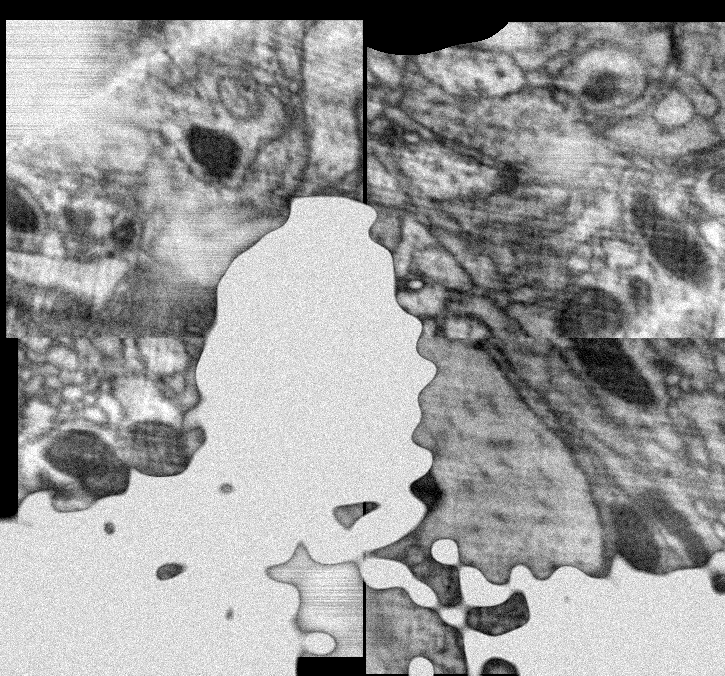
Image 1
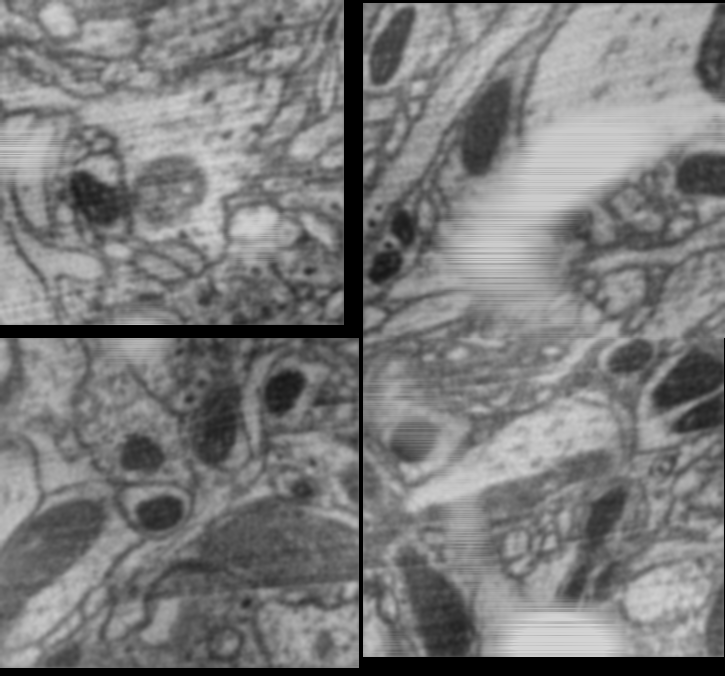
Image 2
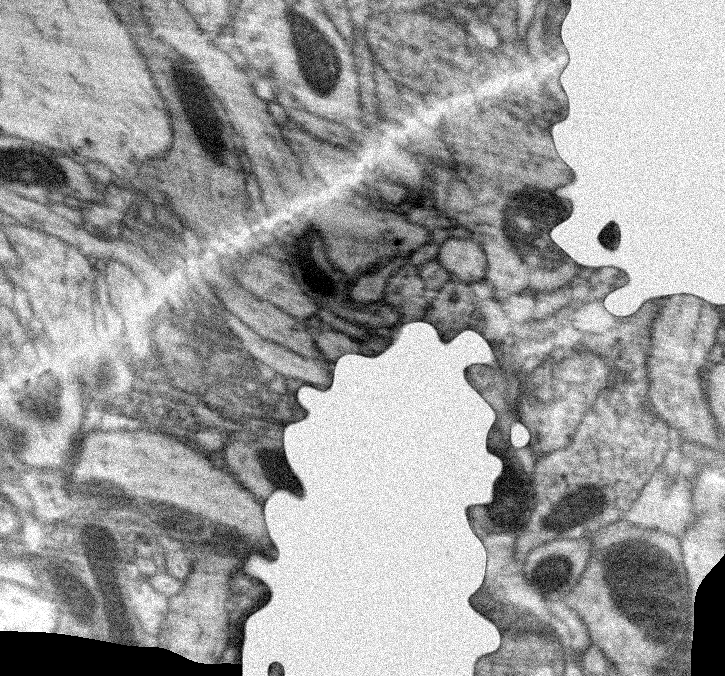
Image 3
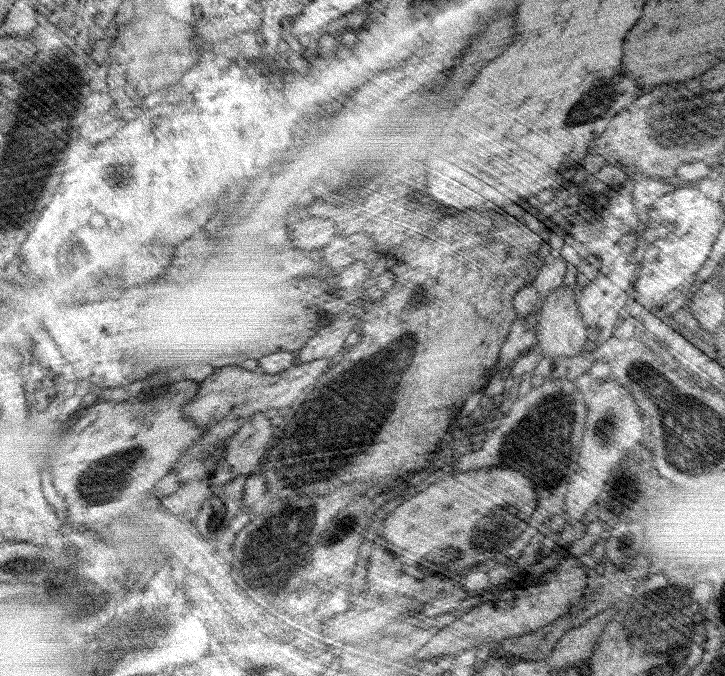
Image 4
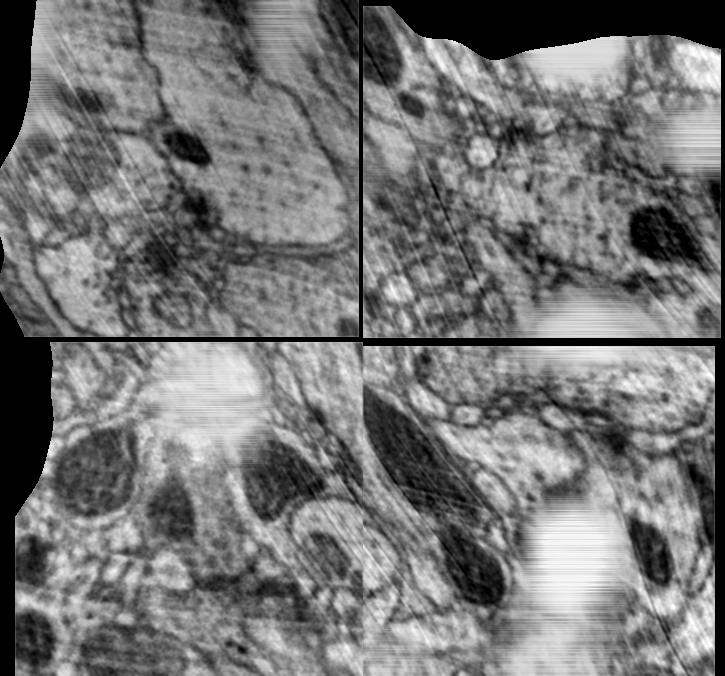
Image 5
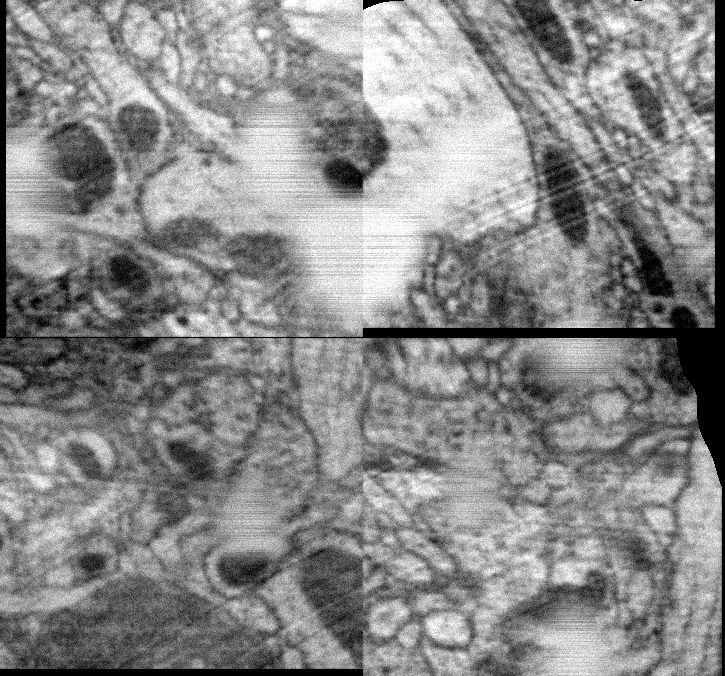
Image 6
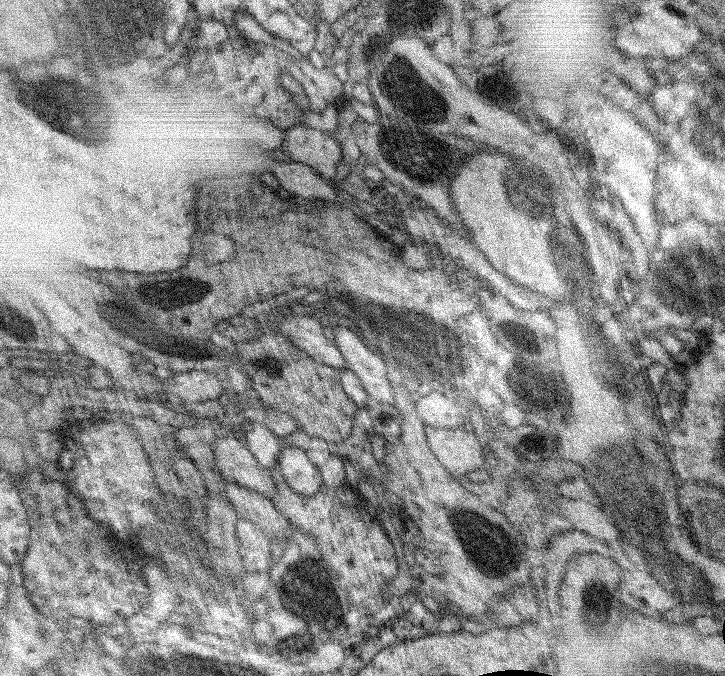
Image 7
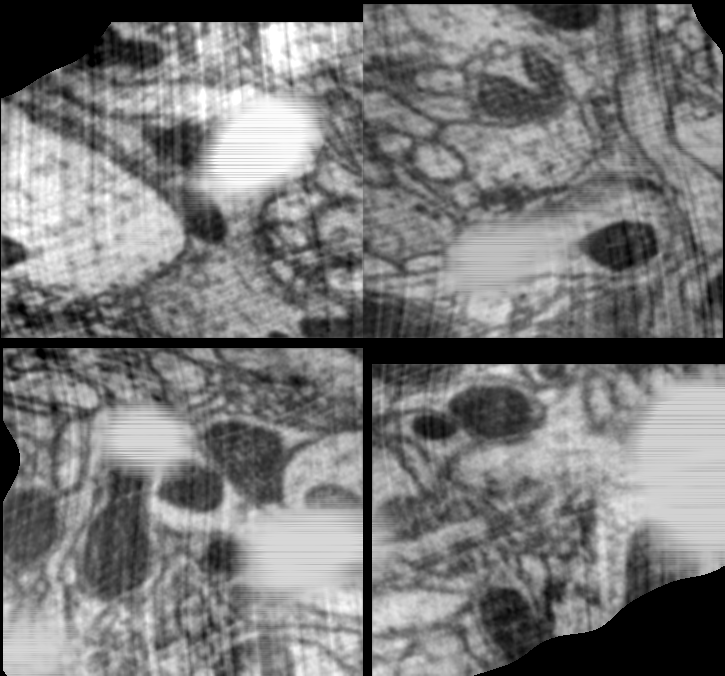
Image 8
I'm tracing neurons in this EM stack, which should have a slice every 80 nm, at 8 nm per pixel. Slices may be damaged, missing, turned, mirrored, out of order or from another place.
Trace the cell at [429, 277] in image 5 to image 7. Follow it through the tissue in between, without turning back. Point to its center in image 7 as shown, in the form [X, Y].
[196, 386]

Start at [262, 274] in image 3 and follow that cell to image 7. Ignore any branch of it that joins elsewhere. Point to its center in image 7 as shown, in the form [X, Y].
[303, 330]

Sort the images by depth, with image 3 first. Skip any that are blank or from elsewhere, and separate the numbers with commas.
3, 2, 6, 1, 7, 8, 4, 5

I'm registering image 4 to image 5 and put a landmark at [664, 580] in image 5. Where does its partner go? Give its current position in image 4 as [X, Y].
[82, 494]

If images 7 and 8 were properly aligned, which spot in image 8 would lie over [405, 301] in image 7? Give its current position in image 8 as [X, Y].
[347, 353]

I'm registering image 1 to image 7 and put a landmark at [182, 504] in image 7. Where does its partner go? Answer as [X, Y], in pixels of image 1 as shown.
[479, 221]

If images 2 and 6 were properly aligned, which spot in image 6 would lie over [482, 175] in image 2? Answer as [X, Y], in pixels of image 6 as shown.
[569, 228]

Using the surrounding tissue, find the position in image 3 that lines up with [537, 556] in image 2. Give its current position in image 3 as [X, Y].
[160, 577]

